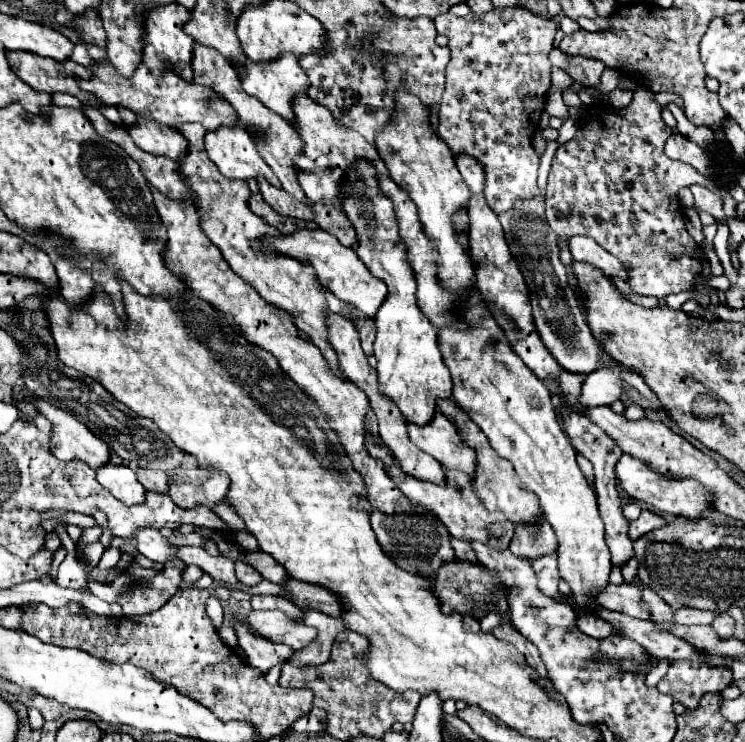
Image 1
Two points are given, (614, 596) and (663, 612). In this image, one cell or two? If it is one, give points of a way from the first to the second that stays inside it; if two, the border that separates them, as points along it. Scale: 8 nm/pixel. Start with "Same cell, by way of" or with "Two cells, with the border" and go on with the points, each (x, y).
Two cells, with the border (642, 586), (644, 601), (648, 604), (649, 610), (651, 611), (651, 620)

